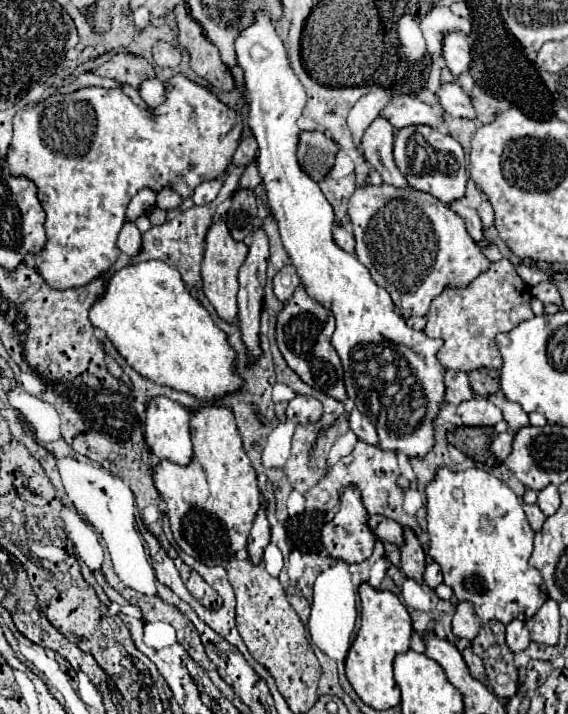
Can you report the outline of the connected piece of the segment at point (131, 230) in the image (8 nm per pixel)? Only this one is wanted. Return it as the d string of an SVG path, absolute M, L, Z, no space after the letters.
M124 221L124 227L120 231L120 237L118 237L118 249L122 253L126 253L128 257L136 255L140 251L140 231L138 227L132 223L132 221Z

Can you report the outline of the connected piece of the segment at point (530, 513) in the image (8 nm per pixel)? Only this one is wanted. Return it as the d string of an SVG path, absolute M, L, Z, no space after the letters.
M524 505L524 513L526 513L526 519L528 519L530 527L534 531L538 531L542 527L544 519L546 519L546 515L540 511L540 507L538 505Z

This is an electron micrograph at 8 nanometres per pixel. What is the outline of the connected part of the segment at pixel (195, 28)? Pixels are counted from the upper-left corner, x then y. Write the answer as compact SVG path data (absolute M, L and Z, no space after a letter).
M180 3L174 9L176 25L178 25L178 43L188 49L190 55L190 67L204 75L204 79L216 87L218 91L230 91L234 87L234 79L230 75L230 69L222 63L218 47L204 37L202 27L188 15L186 5Z

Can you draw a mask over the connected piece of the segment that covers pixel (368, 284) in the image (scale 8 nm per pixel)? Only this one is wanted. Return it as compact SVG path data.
M260 11L256 15L256 23L240 33L236 39L236 55L238 65L244 69L246 91L250 97L250 119L248 125L258 141L258 171L264 179L264 189L268 197L268 205L272 215L280 227L280 237L284 249L296 267L296 273L310 297L314 297L324 309L330 309L336 319L336 329L332 335L332 345L342 359L344 365L344 383L348 397L354 405L374 423L380 439L380 447L396 453L404 453L410 459L424 457L434 447L434 419L444 403L444 367L440 365L436 353L442 347L440 339L426 337L424 331L410 329L394 311L392 299L388 291L378 287L370 277L370 271L356 259L354 253L342 251L332 237L334 211L320 191L318 183L310 179L298 165L296 149L300 129L296 125L302 109L306 105L306 91L302 83L296 79L286 49L276 33L276 27L270 23L268 15Z

